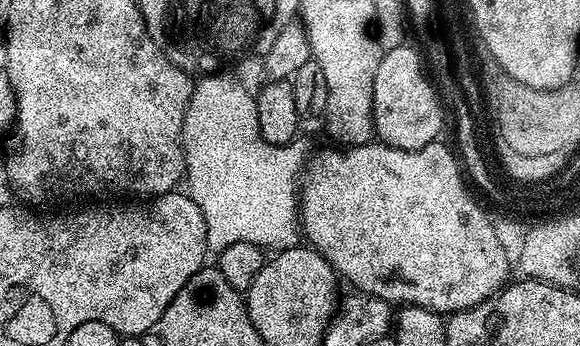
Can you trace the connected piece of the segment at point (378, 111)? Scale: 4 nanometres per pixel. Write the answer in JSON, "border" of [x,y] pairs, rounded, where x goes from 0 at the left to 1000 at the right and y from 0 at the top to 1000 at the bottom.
{"border":[[[710,130],[662,147],[652,179],[652,211],[645,214],[643,257],[643,373],[647,399],[653,410],[684,425],[695,436],[728,431],[734,419],[753,410],[760,399],[759,376],[766,367],[767,312],[740,208],[734,202],[733,173],[726,150],[717,150]]]}

